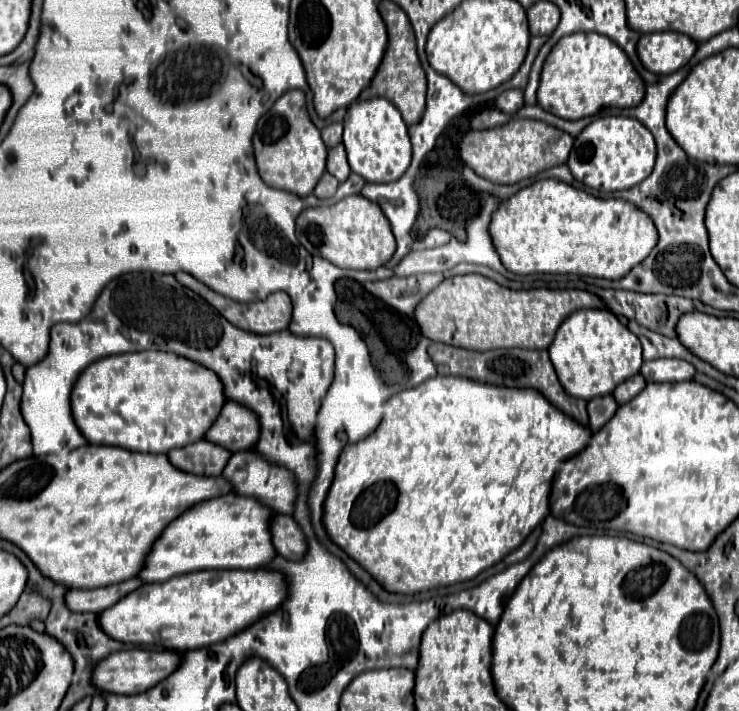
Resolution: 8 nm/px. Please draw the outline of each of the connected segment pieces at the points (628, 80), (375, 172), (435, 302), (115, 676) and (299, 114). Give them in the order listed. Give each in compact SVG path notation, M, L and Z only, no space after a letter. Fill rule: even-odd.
M578 32L560 38L548 54L536 98L542 110L564 120L580 120L594 116L600 108L632 108L640 104L644 98L644 82L628 56L612 40L594 32Z
M386 98L356 100L350 104L344 116L344 146L352 172L360 174L368 182L392 182L398 180L412 158L412 146L408 128L400 112Z
M466 274L446 278L436 286L416 306L414 320L426 338L476 352L496 348L546 350L566 316L574 310L596 306L604 308L604 302L584 290L510 290L486 276Z
M122 650L114 652L100 662L96 662L92 670L92 684L100 692L112 692L112 694L140 694L146 692L148 688L156 686L168 672L174 672L178 666L178 654L176 652L152 652L152 650Z
M288 90L274 102L274 106L258 120L252 146L258 172L272 188L296 196L310 196L320 176L326 172L328 150L320 138L320 130L308 118L302 90Z

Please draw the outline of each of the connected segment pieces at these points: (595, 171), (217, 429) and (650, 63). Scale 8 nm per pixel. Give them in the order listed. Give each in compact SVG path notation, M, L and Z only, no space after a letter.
M606 116L590 122L576 138L568 158L568 168L576 180L594 190L628 190L650 176L656 160L656 142L648 128L624 116Z
M228 400L216 418L216 424L208 428L204 438L234 454L238 450L250 450L258 440L258 430L256 414L238 402Z
M656 32L640 36L636 44L642 66L654 74L672 74L696 52L696 42L676 32Z

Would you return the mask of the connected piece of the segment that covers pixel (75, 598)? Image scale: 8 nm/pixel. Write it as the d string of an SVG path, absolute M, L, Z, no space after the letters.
M132 578L132 580L124 580L118 584L92 588L92 590L68 590L64 600L66 600L66 606L72 608L72 612L94 612L94 614L98 614L98 612L110 608L112 604L116 604L116 600L120 600L128 592L136 590L140 584L142 584L142 580Z

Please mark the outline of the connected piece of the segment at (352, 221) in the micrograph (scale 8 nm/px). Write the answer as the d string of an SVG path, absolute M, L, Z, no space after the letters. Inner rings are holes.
M360 194L346 196L332 206L306 208L296 220L296 236L310 254L322 256L340 268L352 270L376 270L384 266L396 250L388 218L378 204Z

